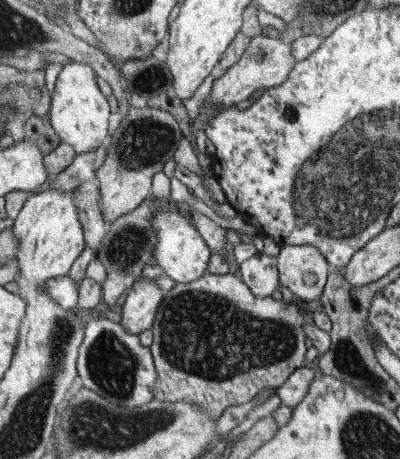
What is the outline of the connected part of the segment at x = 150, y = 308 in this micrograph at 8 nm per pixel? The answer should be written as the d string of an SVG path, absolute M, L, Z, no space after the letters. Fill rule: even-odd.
M155 273L139 279L121 308L121 327L131 335L143 333L154 325L155 314L162 305L164 292L155 282Z

